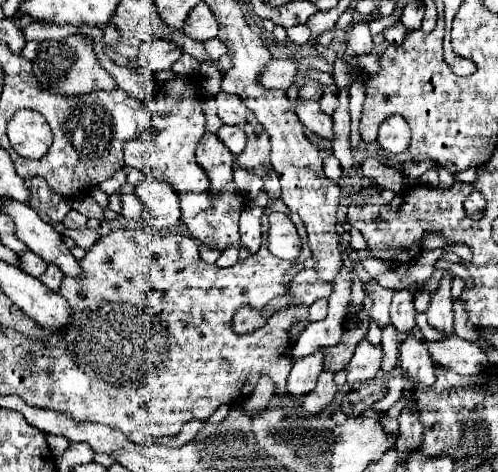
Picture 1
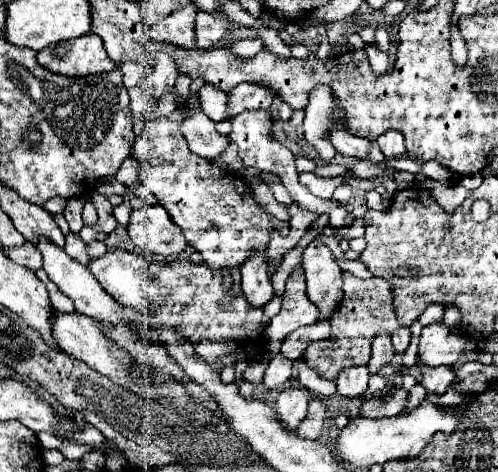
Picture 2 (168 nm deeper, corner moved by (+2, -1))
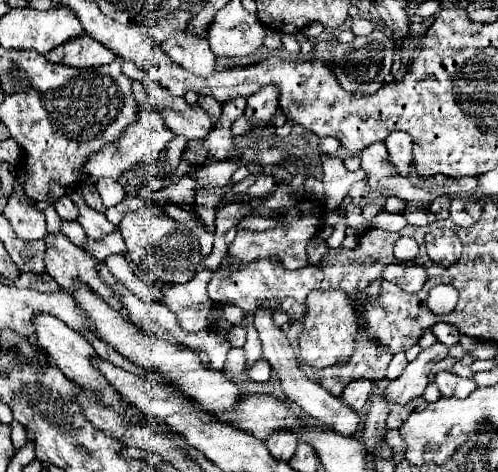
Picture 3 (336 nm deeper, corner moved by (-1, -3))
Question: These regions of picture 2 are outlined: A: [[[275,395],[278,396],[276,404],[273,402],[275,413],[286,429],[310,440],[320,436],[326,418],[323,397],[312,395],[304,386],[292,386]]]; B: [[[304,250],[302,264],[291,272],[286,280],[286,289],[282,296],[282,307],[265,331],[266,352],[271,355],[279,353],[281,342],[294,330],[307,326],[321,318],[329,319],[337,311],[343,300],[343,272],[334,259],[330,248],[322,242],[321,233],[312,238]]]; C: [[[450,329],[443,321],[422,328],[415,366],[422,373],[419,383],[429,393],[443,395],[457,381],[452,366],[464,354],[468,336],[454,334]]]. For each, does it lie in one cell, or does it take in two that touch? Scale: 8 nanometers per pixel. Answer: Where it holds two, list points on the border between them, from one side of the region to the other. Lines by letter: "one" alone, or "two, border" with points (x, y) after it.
A: two, border (312, 395), (308, 400), (305, 415), (297, 425), (296, 430)
B: two, border (301, 266), (302, 273), (305, 276), (306, 294), (317, 307), (319, 318)
C: two, border (418, 360), (428, 365), (444, 364), (451, 367)

